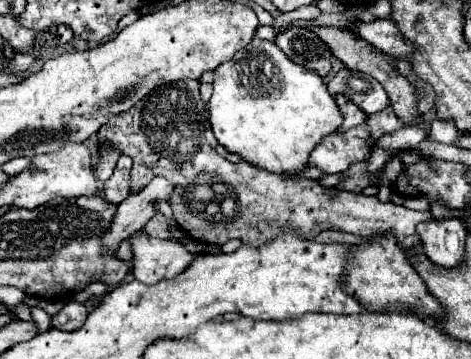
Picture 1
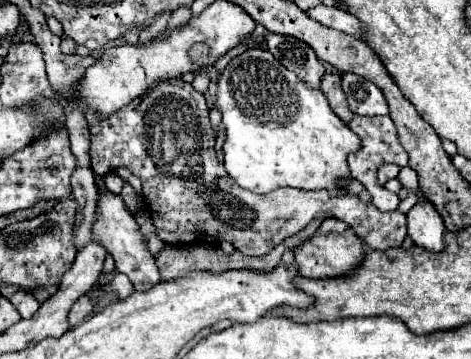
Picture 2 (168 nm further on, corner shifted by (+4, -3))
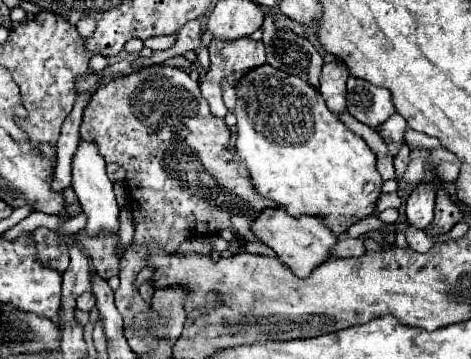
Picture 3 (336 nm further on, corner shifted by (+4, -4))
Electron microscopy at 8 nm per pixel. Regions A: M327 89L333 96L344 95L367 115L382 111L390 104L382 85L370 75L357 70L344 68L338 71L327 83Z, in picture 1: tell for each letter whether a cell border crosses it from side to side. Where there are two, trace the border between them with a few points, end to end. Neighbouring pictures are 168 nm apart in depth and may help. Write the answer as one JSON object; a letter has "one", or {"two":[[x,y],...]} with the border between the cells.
{"A":"one"}

